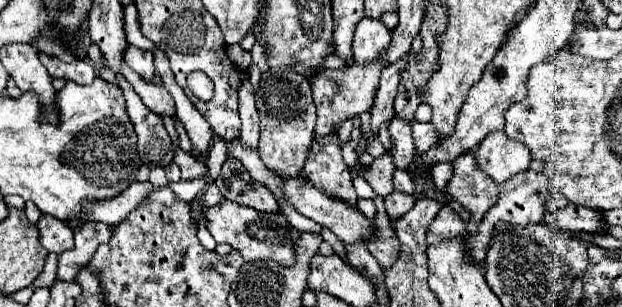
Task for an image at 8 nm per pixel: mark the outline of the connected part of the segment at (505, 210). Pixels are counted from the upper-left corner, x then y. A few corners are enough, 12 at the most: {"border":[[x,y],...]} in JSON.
{"border":[[533,170],[499,184],[501,198],[469,238],[481,264],[493,230],[543,222],[549,178]]}

